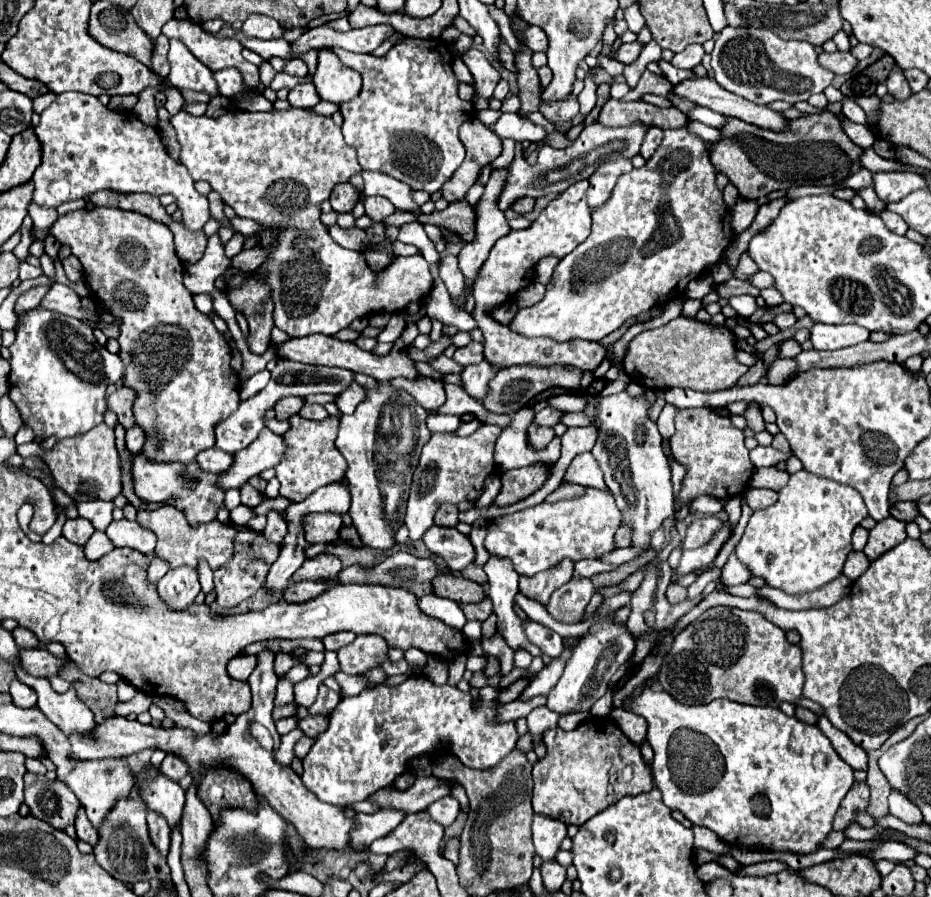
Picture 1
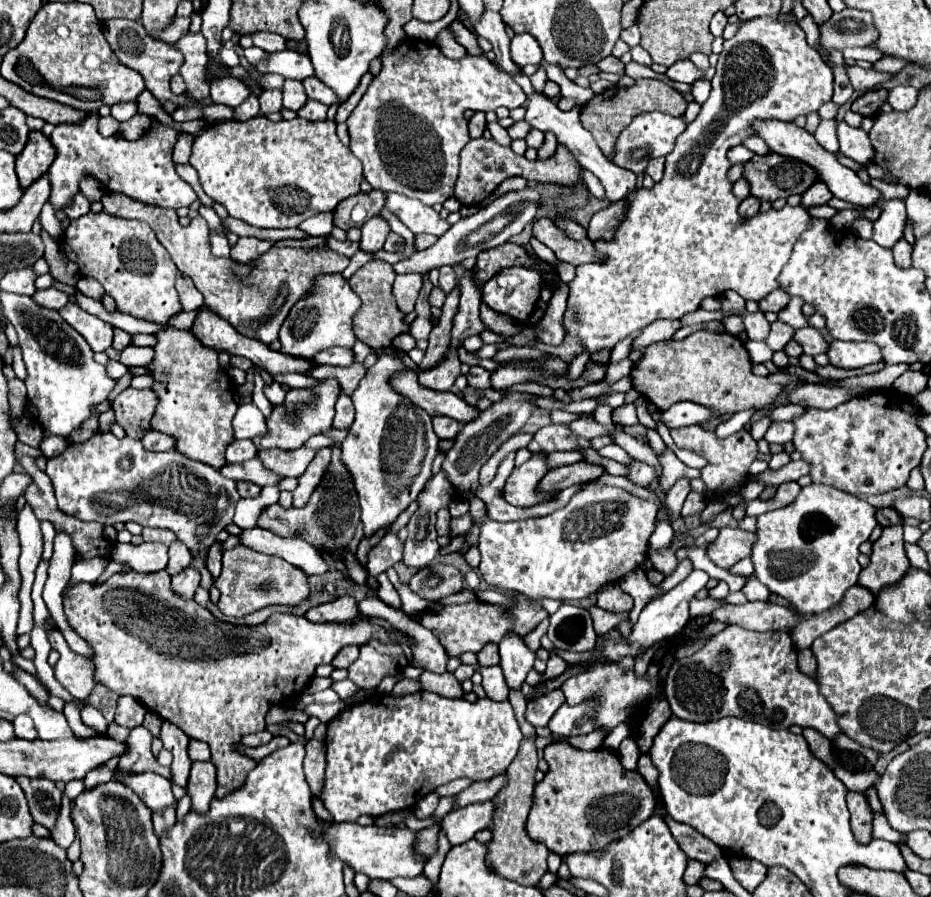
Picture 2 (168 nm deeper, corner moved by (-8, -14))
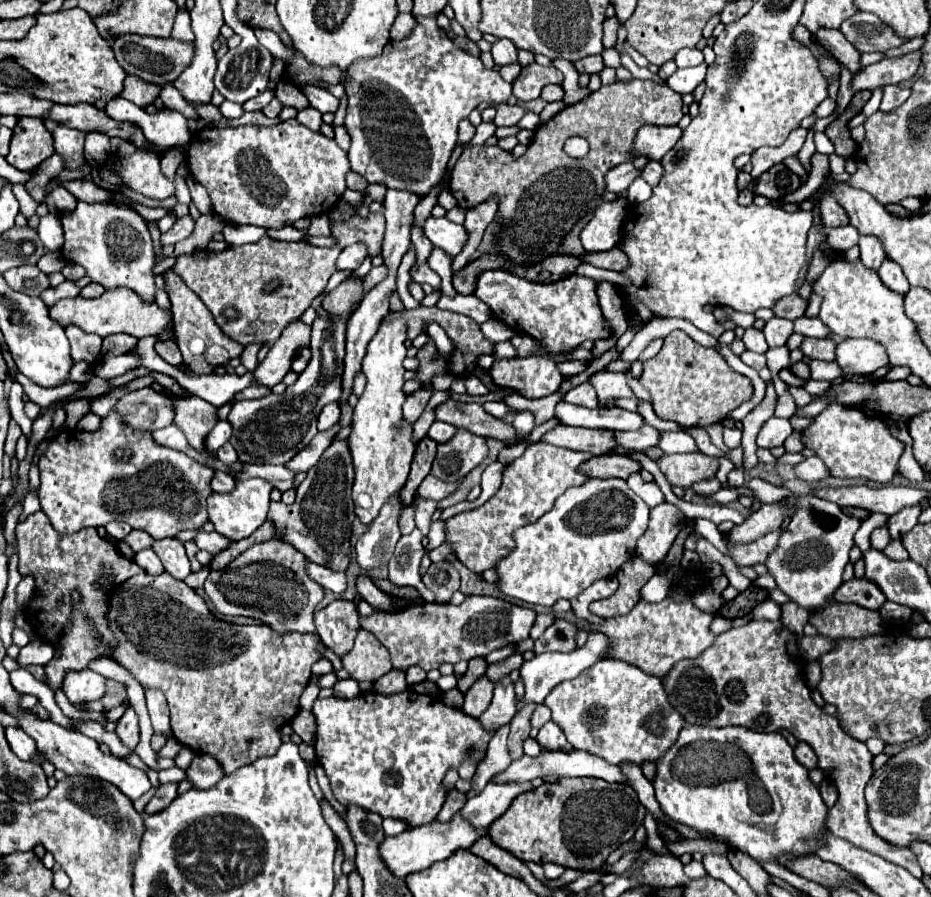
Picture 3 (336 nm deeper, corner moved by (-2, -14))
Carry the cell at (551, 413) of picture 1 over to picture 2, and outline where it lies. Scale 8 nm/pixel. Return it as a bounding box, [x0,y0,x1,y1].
[570,416,612,438]

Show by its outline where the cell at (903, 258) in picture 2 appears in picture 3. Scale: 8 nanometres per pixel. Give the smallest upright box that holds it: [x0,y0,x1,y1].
[878,258,910,294]

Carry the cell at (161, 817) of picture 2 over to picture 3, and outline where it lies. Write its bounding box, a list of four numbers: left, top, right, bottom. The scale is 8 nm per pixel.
[142,784,178,818]

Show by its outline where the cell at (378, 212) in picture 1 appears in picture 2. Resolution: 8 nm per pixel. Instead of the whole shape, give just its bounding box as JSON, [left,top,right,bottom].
[360,216,390,252]

